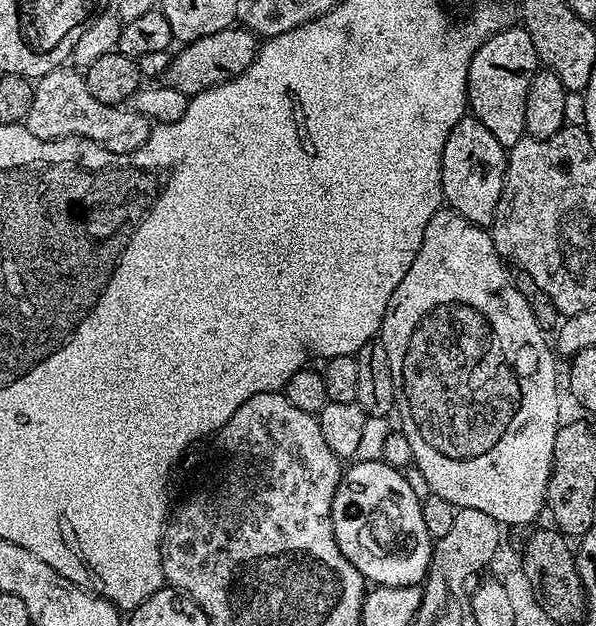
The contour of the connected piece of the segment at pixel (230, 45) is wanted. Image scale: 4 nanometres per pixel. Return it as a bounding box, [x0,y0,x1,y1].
[162,25,258,97]

